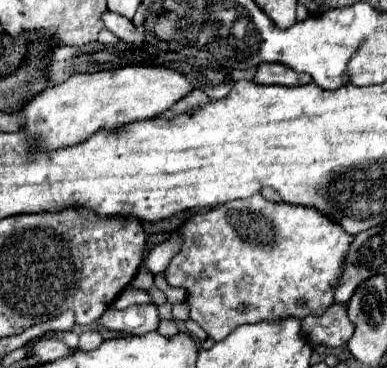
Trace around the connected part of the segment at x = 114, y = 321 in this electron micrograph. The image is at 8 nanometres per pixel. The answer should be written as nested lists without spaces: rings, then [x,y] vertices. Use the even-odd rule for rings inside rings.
[[[136,304],[126,310],[108,308],[98,324],[112,332],[126,332],[126,334],[148,334],[154,332],[160,324],[160,314],[154,304]]]

